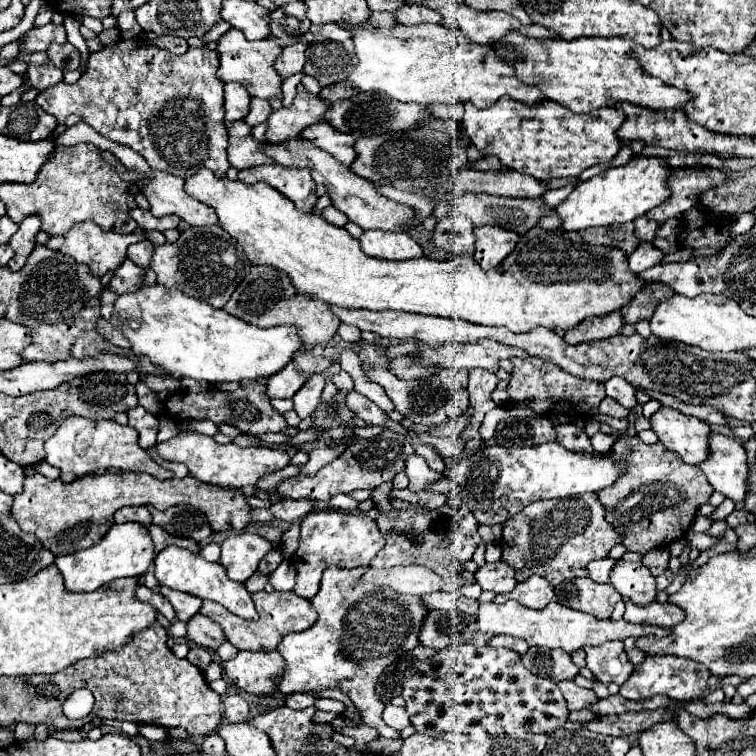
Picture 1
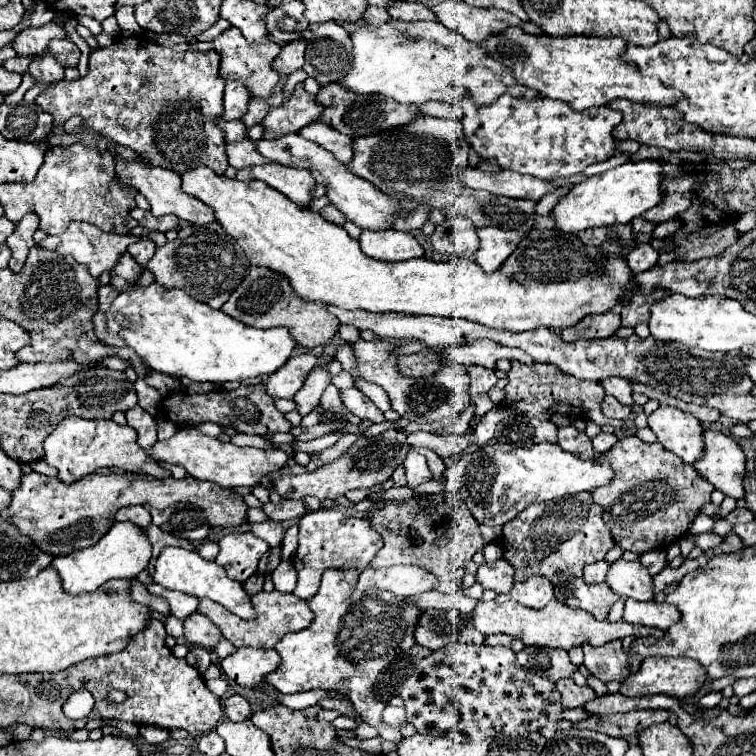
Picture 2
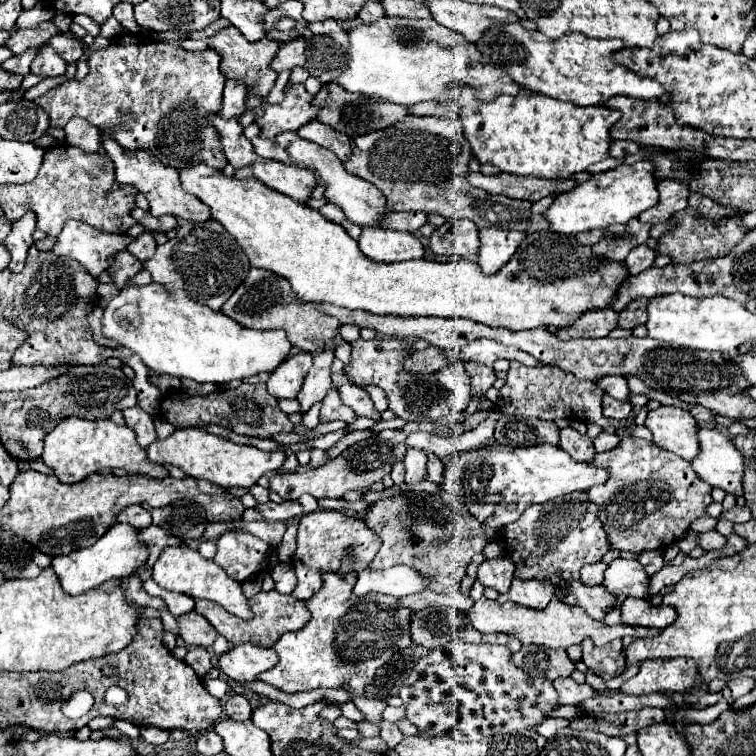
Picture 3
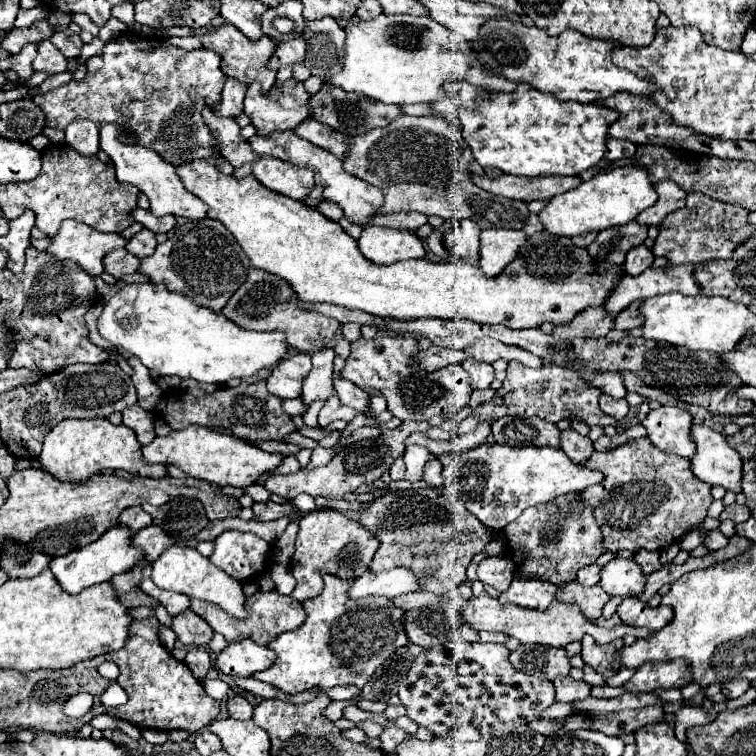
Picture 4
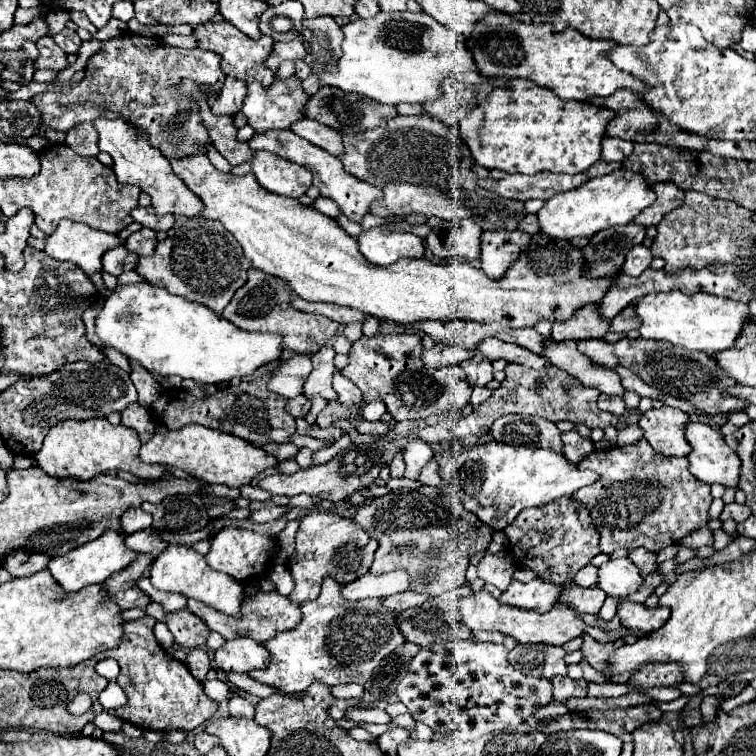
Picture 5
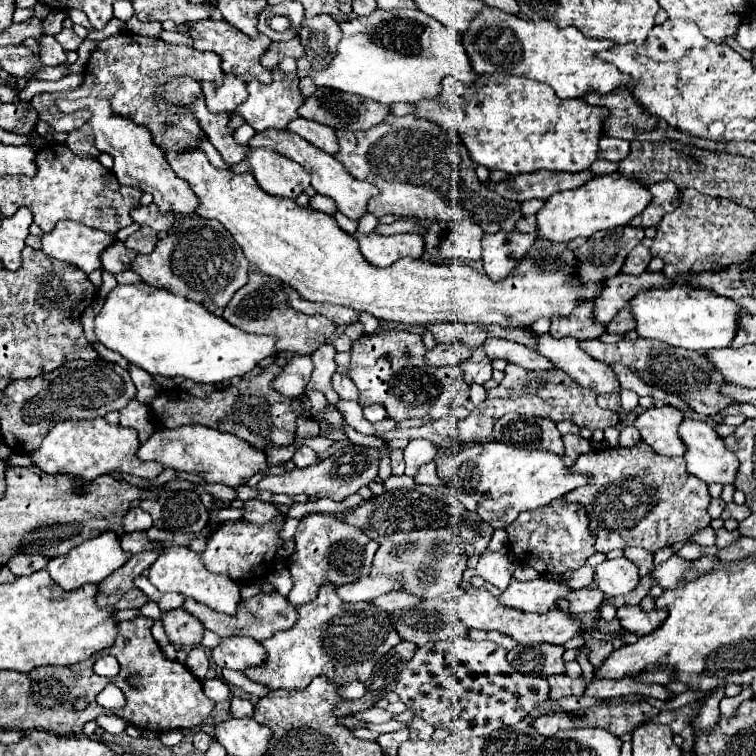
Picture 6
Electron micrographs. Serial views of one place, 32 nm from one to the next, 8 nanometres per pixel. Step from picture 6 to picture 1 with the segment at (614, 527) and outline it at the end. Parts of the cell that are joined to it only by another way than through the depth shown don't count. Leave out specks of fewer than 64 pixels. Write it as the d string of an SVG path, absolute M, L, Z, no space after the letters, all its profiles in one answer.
M622 436L608 452L608 458L612 462L616 460L624 470L612 486L596 492L596 496L606 508L608 524L622 536L622 544L630 552L646 554L654 548L668 548L672 542L682 540L694 522L698 508L706 504L714 492L696 466L684 464L676 452L666 450L660 442L648 446L638 436Z

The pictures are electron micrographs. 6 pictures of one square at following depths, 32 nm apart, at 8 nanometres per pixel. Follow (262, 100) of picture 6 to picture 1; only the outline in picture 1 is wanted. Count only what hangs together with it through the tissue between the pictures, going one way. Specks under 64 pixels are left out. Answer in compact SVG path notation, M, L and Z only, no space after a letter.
M300 84L292 104L286 108L280 108L280 110L272 110L272 114L268 116L266 140L284 142L284 138L300 136L300 132L304 128L308 128L310 124L322 122L326 108L328 108L326 102L322 102L318 96L312 96L310 92L306 92L304 86Z

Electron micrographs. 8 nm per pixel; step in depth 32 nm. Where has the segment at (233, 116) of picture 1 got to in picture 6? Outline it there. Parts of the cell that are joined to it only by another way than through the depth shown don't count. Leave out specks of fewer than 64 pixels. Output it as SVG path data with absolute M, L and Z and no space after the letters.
M224 74L224 80L220 86L200 80L202 92L206 96L206 106L210 112L234 112L246 98L246 82L236 78L234 74Z

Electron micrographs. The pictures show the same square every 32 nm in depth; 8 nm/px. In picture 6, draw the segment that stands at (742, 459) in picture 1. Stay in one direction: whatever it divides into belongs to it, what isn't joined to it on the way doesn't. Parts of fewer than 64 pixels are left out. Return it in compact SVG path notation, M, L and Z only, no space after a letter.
M684 418L680 422L680 440L686 446L684 460L692 476L704 480L706 484L732 484L738 460L732 456L732 452L728 452L710 422Z

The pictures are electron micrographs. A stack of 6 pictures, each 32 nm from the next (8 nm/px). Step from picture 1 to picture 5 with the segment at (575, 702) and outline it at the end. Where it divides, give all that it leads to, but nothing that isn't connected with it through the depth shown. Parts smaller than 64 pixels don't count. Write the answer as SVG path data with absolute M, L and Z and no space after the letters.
M554 676L554 678L550 678L550 682L552 682L552 688L554 688L554 700L558 700L558 702L562 702L566 698L586 696L588 682L584 678L572 680L568 676Z

